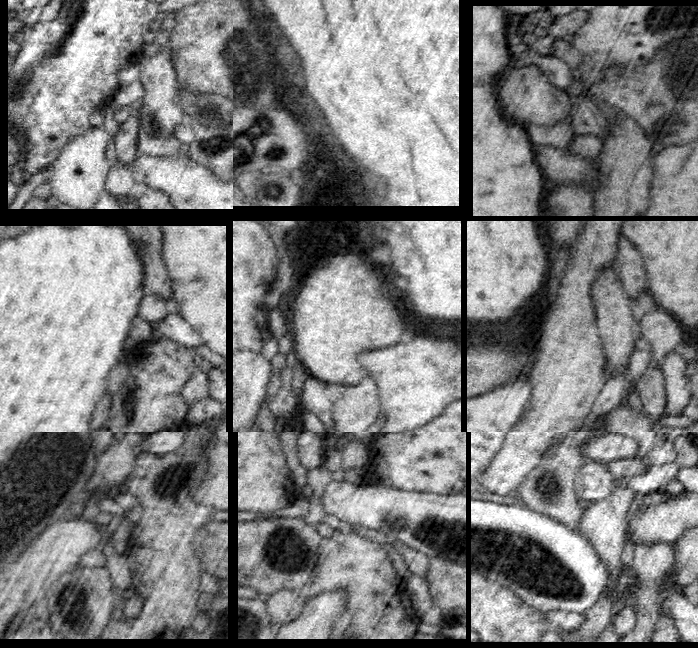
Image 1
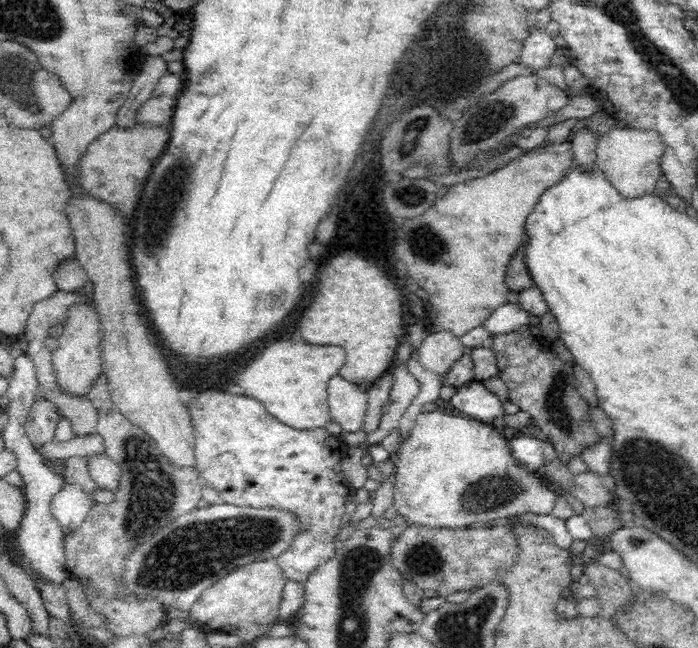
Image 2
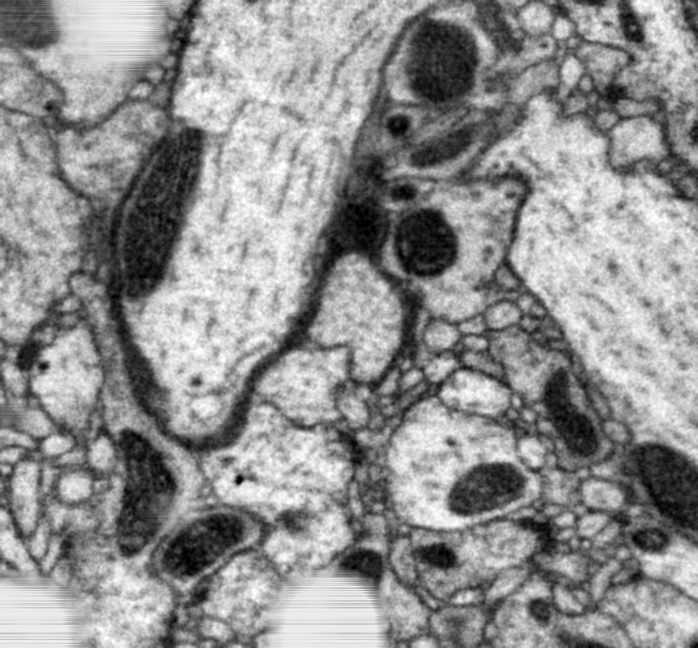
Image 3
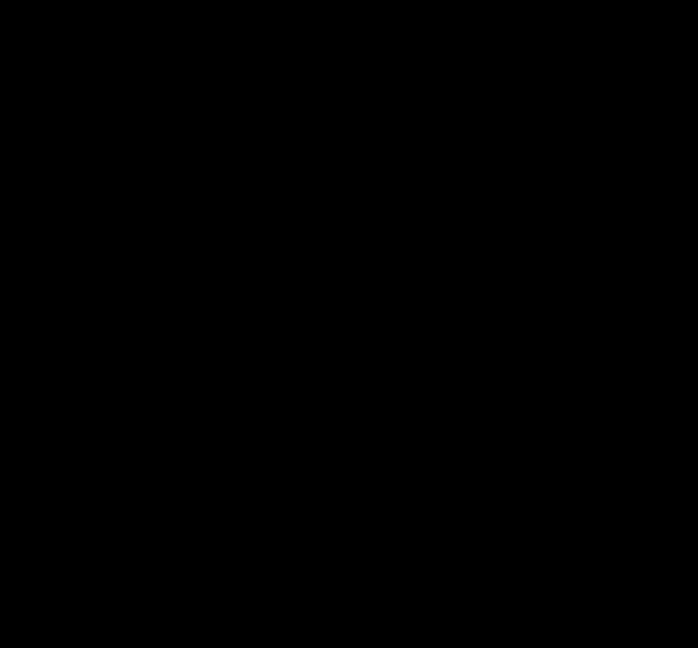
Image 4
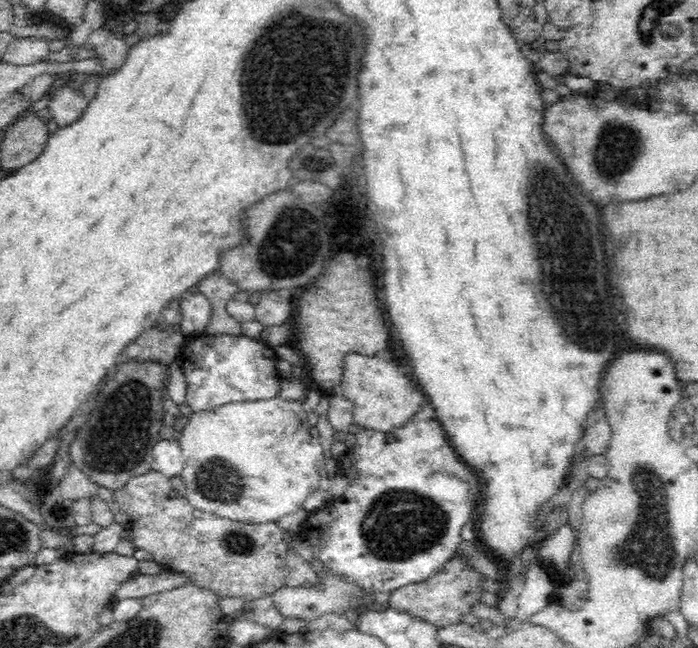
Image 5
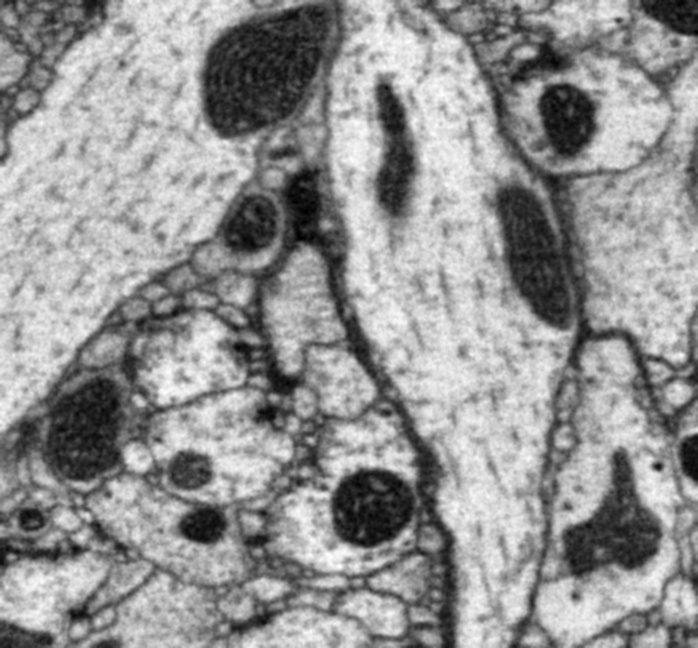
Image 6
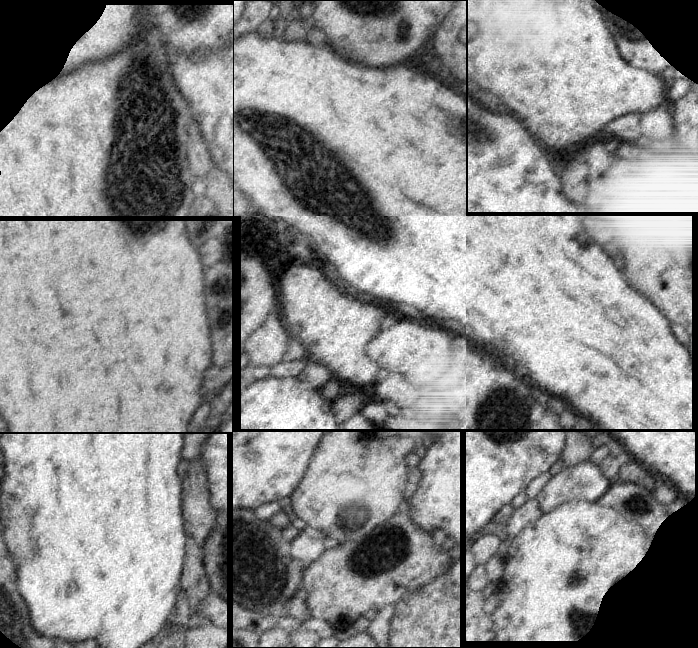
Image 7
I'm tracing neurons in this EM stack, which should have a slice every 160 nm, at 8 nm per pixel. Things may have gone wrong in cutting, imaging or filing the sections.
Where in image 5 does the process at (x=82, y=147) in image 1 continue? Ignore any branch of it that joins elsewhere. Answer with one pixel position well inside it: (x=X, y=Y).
(x=67, y=104)

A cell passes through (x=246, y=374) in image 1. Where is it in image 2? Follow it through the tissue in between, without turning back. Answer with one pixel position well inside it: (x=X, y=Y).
(x=439, y=351)

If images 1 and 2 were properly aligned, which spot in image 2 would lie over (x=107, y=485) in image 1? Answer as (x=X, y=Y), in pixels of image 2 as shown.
(x=585, y=495)

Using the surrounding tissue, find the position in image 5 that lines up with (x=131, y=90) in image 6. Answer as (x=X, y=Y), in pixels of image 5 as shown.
(x=179, y=91)

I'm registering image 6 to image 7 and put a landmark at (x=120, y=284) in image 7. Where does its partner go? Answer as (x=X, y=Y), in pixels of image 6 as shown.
(x=187, y=131)

